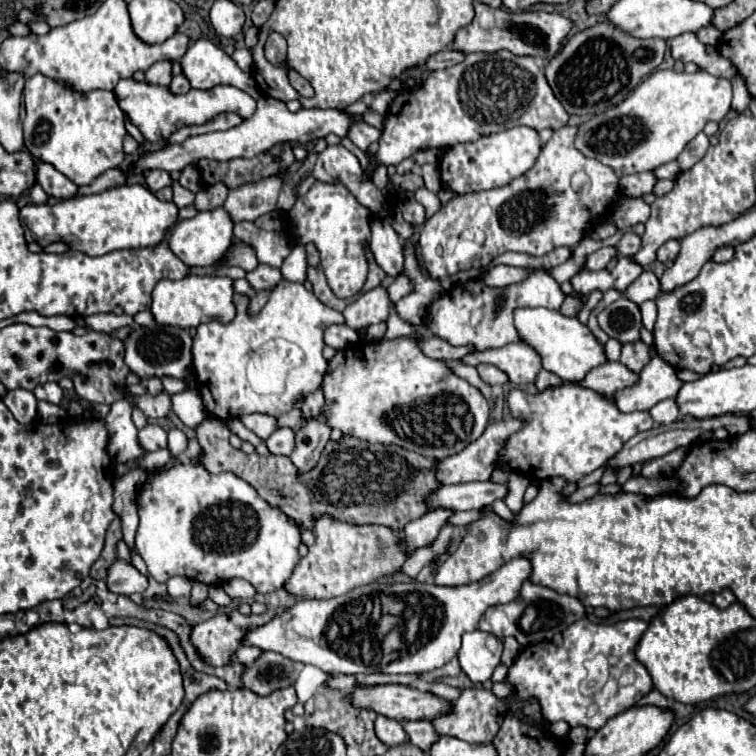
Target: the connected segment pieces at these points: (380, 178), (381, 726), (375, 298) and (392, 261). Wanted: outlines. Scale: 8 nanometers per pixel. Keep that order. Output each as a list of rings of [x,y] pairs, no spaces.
[[[376,163],[374,167],[374,173],[372,173],[372,183],[378,187],[378,189],[386,189],[386,181],[388,181],[388,175],[386,175],[386,167]]]
[[[378,715],[376,717],[376,735],[382,743],[388,743],[388,747],[394,747],[394,745],[400,745],[406,741],[406,731],[402,727],[400,721],[396,719],[388,719],[384,715]]]
[[[380,285],[380,287],[372,289],[372,291],[362,293],[354,303],[350,303],[342,311],[342,315],[344,315],[348,327],[352,327],[352,329],[366,329],[372,323],[388,321],[392,305],[394,303],[388,297],[388,289]]]
[[[388,219],[372,221],[370,251],[376,259],[376,263],[388,275],[400,275],[400,271],[404,267],[404,249],[402,249],[398,233],[392,229]]]

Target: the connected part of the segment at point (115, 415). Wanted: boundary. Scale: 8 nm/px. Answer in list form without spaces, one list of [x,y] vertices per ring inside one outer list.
[[[124,397],[118,399],[110,405],[110,413],[104,419],[108,431],[112,433],[108,451],[116,461],[134,461],[140,455],[144,455],[146,451],[142,449],[142,443],[138,441],[138,429],[134,427],[130,415],[134,409],[134,399],[132,397]]]

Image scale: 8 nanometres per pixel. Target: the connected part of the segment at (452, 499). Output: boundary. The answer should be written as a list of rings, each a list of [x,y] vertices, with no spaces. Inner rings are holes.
[[[494,481],[442,485],[436,493],[428,497],[428,507],[448,507],[454,511],[482,509],[492,505],[496,499],[506,499],[506,495],[508,487]]]

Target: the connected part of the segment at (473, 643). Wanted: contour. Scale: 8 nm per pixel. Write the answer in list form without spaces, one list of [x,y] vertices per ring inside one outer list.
[[[470,631],[462,635],[462,647],[458,651],[460,667],[470,677],[472,683],[484,683],[492,677],[494,669],[500,665],[502,641],[492,633]]]

